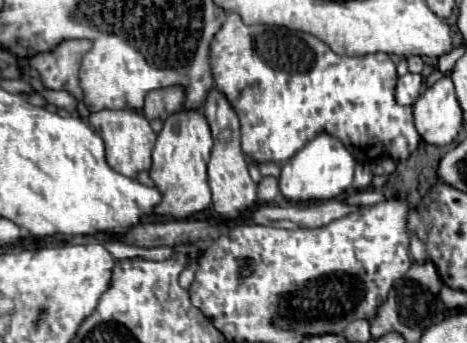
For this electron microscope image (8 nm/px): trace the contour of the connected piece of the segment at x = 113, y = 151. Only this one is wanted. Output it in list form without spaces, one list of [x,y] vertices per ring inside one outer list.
[[[100,110],[90,114],[88,122],[102,136],[106,144],[106,162],[114,172],[134,178],[142,170],[150,170],[152,164],[152,148],[156,142],[156,134],[152,132],[148,120],[138,110]]]

